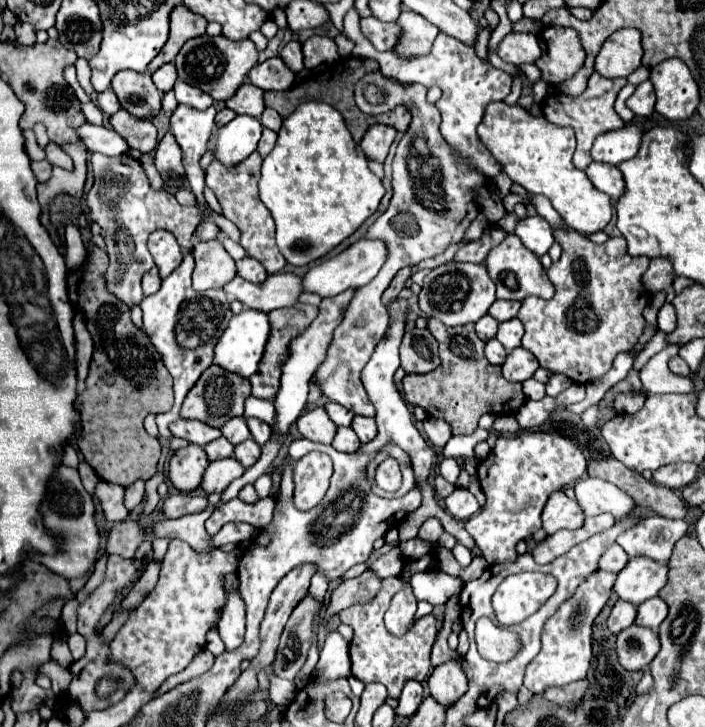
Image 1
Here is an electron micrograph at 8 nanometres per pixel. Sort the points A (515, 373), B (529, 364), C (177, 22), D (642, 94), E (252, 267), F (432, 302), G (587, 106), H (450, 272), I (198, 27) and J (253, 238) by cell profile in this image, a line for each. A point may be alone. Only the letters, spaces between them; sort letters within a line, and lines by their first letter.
A B
C I
D
E
F H
G
J

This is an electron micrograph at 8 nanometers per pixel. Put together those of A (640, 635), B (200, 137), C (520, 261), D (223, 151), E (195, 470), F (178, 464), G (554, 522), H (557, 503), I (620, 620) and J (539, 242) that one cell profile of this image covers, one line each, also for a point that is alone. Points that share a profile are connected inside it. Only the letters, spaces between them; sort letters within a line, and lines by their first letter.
A
B
C
D
E F
G H
I
J

